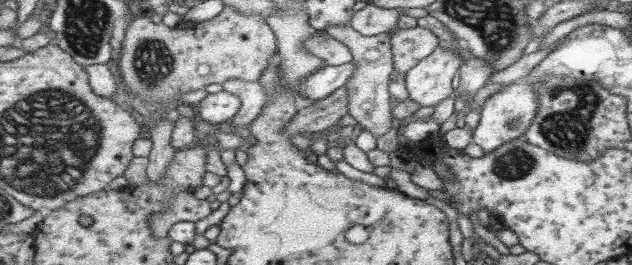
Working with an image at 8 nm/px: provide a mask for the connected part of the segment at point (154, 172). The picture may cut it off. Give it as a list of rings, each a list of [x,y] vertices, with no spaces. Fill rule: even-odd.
[[[167,116],[165,119],[160,119],[160,123],[151,123],[151,125],[155,125],[155,128],[152,128],[153,148],[149,155],[152,161],[149,167],[149,176],[150,180],[161,182],[179,150],[173,147],[175,123],[169,121]]]

